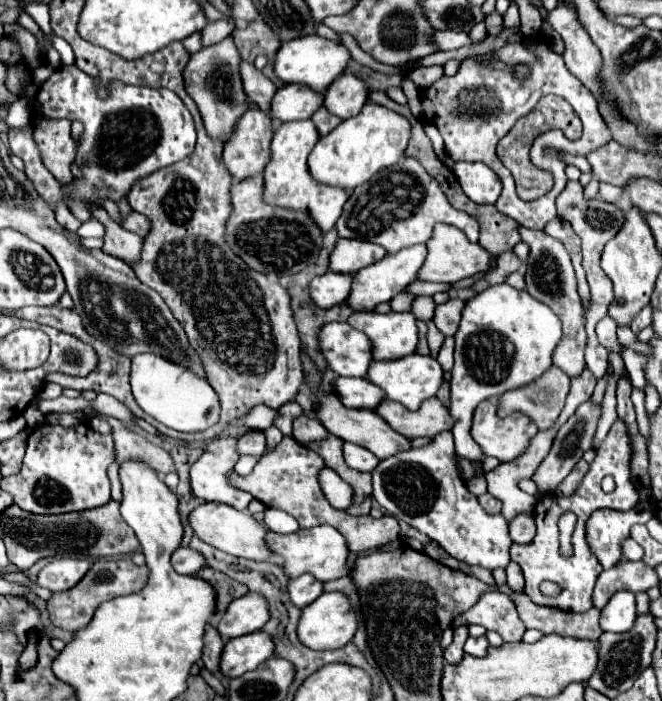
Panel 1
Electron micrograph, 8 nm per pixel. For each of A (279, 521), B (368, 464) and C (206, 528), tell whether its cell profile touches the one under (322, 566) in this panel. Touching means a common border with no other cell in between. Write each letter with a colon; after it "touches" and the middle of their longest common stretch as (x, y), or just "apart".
A: touches (281, 533)
B: apart
C: touches (267, 543)

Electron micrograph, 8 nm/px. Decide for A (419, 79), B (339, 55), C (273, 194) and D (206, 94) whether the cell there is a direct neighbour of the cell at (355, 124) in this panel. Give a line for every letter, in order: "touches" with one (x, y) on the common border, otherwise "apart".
A: apart
B: apart
C: touches (317, 179)
D: apart

